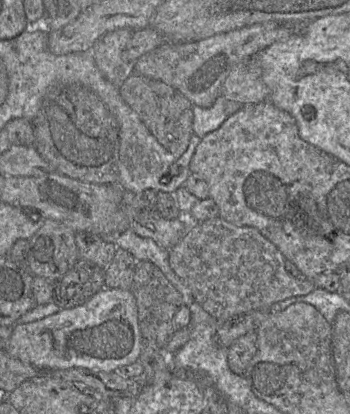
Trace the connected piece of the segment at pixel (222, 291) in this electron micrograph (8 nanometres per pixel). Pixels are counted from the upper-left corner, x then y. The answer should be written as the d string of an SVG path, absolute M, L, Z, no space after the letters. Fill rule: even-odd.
M219 216L191 222L183 238L168 251L173 271L218 322L253 310L269 310L274 303L307 295L316 288L312 280L287 273L286 258L258 229L234 225Z

